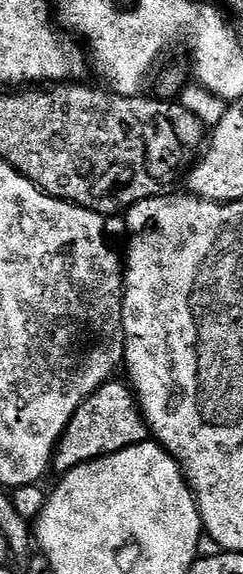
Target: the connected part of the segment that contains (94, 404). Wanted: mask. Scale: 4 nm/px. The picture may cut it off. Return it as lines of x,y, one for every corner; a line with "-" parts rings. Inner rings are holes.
114,376
95,393
88,395
75,416
71,416
53,454
52,473
60,476
71,472
71,468
79,468
79,464
123,452
123,448
138,446
143,441
141,430
143,431
143,415
137,392
124,377

